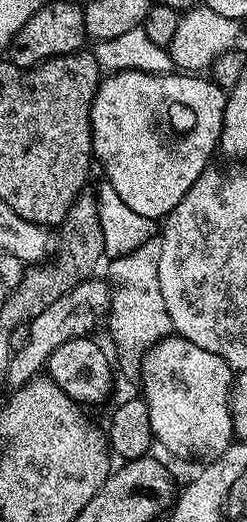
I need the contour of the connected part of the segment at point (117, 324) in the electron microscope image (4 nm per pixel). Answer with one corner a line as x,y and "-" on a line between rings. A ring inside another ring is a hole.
155,235
133,252
120,255
109,260
107,264
107,282
112,288
112,302
106,317
108,333
114,345
114,357
117,370
128,381
135,382
140,374
140,367
144,362
144,353
156,343
167,338
172,330
173,322
163,300
162,287
159,284
158,268
162,258
162,239

